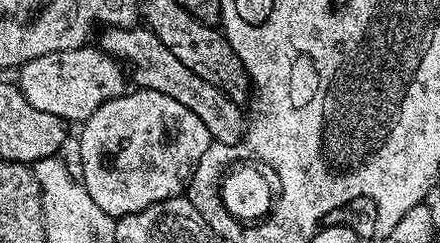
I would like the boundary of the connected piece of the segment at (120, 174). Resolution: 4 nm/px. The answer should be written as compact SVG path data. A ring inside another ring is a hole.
M129 90L123 96L106 101L88 120L83 121L80 132L80 172L84 189L107 216L129 216L154 202L179 196L187 189L194 170L214 142L194 110L186 110L182 102L174 102L161 92Z

